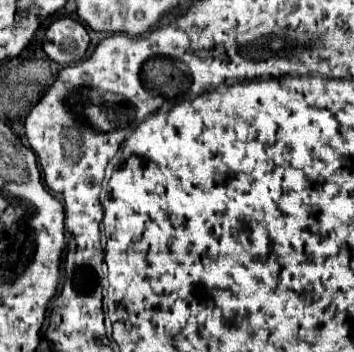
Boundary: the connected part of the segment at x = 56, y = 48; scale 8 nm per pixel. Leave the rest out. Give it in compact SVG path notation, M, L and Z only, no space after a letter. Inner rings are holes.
M61 17L61 19L55 19L45 29L43 51L55 63L61 63L61 65L75 63L83 59L87 47L89 47L89 35L79 21Z

